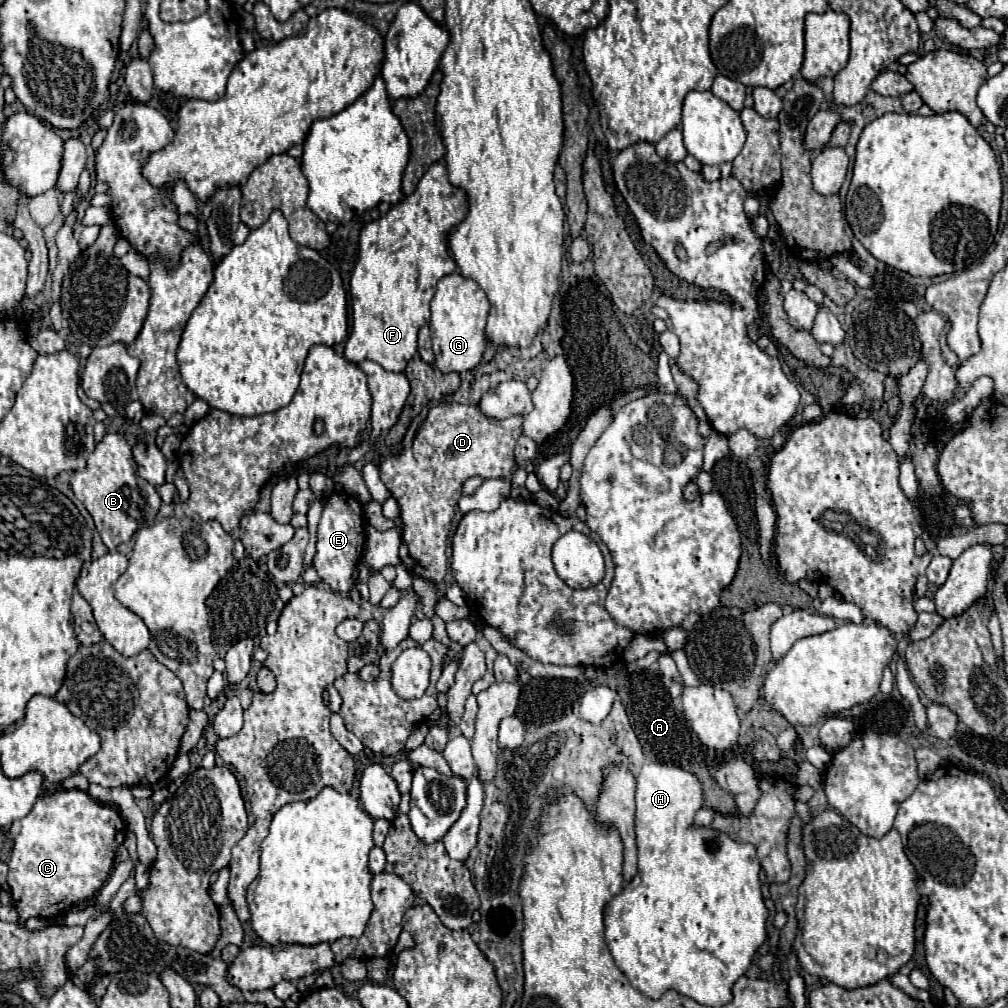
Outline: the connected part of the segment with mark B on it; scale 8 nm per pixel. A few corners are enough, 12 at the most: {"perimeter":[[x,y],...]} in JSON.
{"perimeter":[[106,434],[74,496],[114,552],[162,502],[136,474],[130,444]]}

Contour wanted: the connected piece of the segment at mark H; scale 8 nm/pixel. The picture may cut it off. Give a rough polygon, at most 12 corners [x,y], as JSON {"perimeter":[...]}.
{"perimeter":[[644,764],[638,874],[606,944],[704,1006],[766,940],[756,848],[694,826],[692,772]]}

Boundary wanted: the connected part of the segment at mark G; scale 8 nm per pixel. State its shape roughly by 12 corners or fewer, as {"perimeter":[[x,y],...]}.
{"perimeter":[[458,272],[430,302],[434,366],[474,368],[490,302]]}

